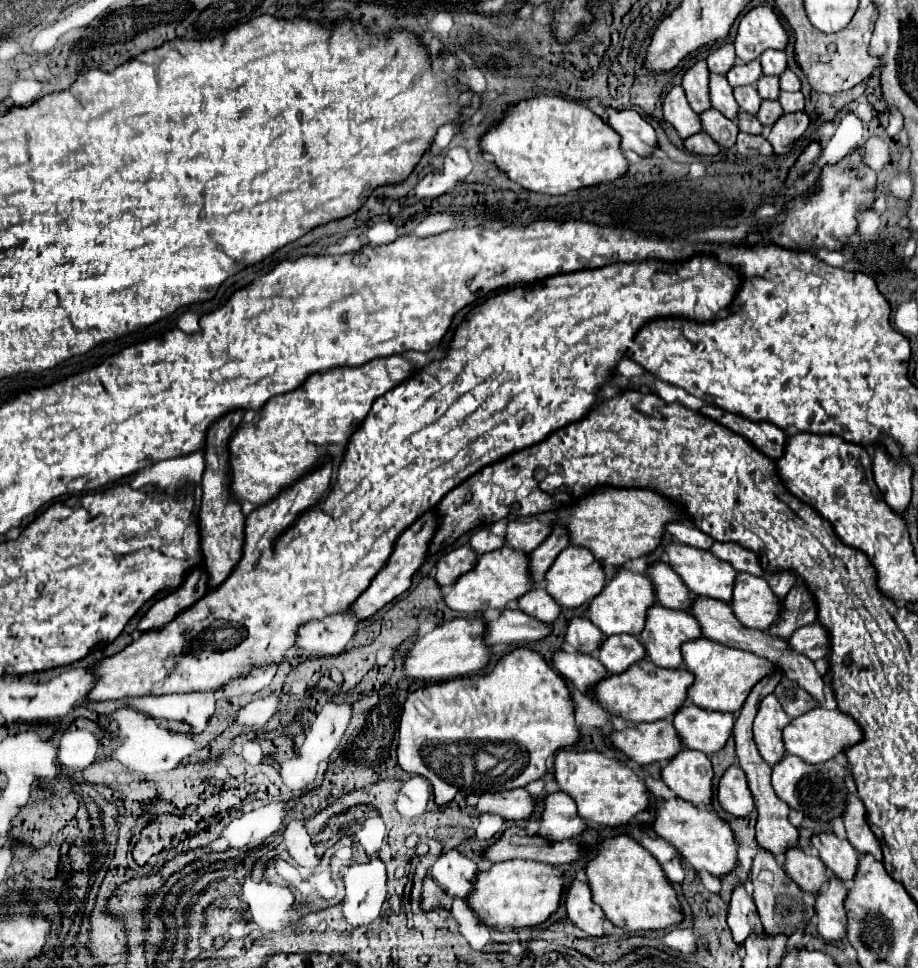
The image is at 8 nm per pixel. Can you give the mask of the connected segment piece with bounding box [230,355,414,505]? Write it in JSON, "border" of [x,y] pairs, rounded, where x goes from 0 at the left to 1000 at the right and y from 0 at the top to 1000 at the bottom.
{"border":[[[418,369],[397,379],[368,379],[338,387],[325,402],[296,410],[272,437],[264,437],[251,454],[251,507],[259,518],[285,522],[307,505],[340,489],[355,476],[370,478],[383,445],[392,443],[405,416],[451,385],[451,377],[438,369]]]}

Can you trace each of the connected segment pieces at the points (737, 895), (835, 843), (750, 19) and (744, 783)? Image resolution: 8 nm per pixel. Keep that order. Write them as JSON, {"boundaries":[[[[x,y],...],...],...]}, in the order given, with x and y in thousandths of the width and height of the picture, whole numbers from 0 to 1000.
{"boundaries":[[[[806,914],[797,923],[797,931],[793,937],[793,956],[797,960],[800,972],[804,976],[810,976],[810,972],[817,966],[830,966],[830,954],[826,947],[826,941],[821,937],[819,927],[815,927],[813,918]]],[[[895,861],[885,865],[885,873],[891,877],[898,894],[917,910],[928,910],[935,896],[935,879],[924,871],[913,867],[908,861]]],[[[821,7],[808,18],[800,42],[806,65],[826,61],[834,51],[856,51],[856,46],[858,34],[839,7]]],[[[797,790],[782,811],[782,827],[789,838],[802,844],[815,844],[821,838],[819,817],[815,815],[815,805],[804,790]]]]}

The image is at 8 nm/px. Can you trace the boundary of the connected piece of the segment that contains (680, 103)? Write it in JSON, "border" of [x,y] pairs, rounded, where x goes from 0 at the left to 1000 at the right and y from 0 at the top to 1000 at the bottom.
{"border":[[[734,90],[725,100],[723,100],[723,123],[736,131],[743,144],[749,144],[749,139],[763,137],[763,119],[754,115],[754,111],[747,104],[745,92]]]}

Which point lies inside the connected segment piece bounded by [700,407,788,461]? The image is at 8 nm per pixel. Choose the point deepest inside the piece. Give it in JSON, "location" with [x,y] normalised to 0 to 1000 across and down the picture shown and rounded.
{"location":[839,454]}

